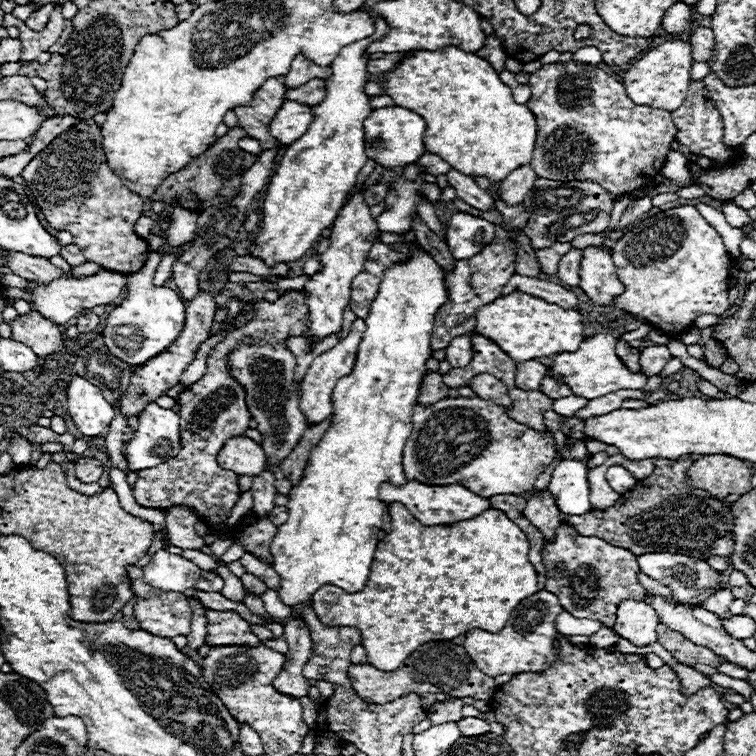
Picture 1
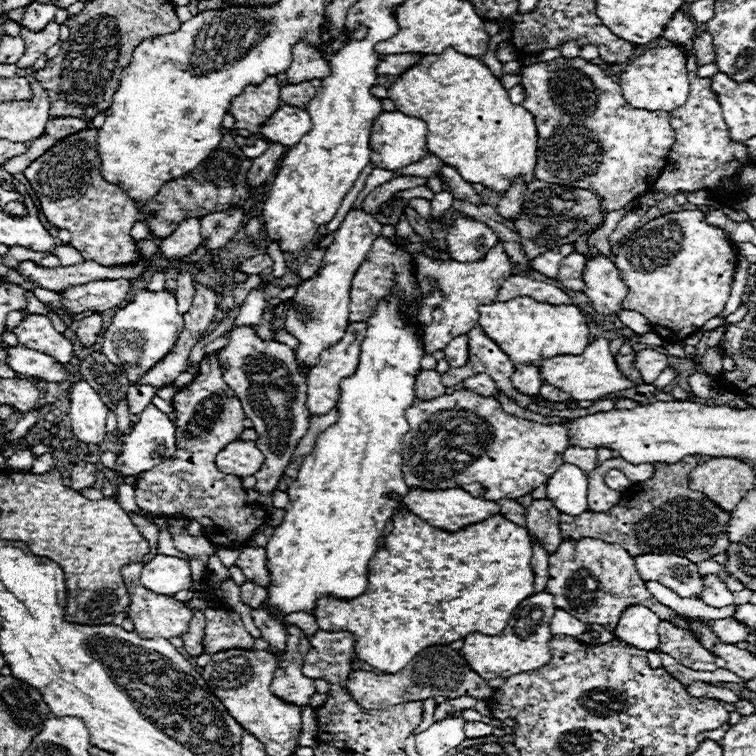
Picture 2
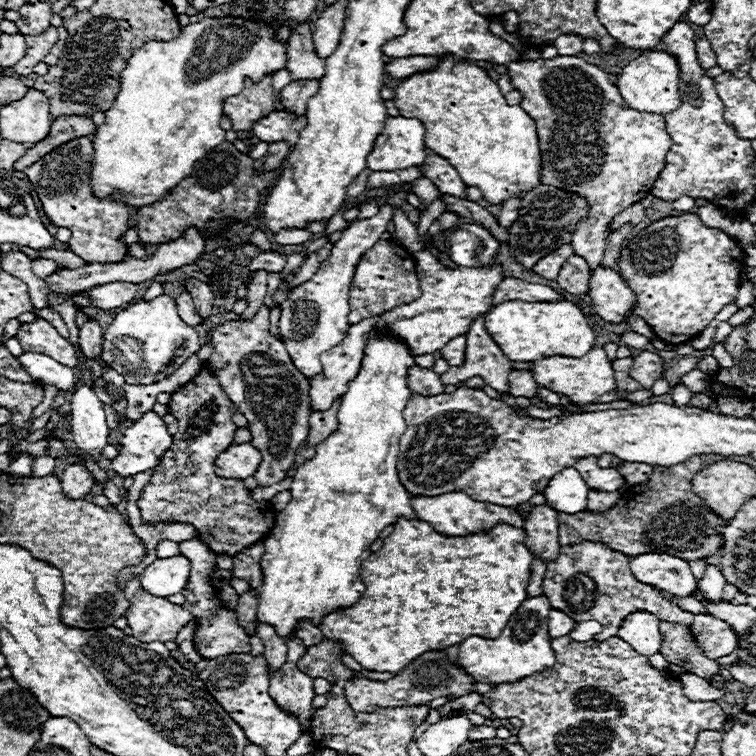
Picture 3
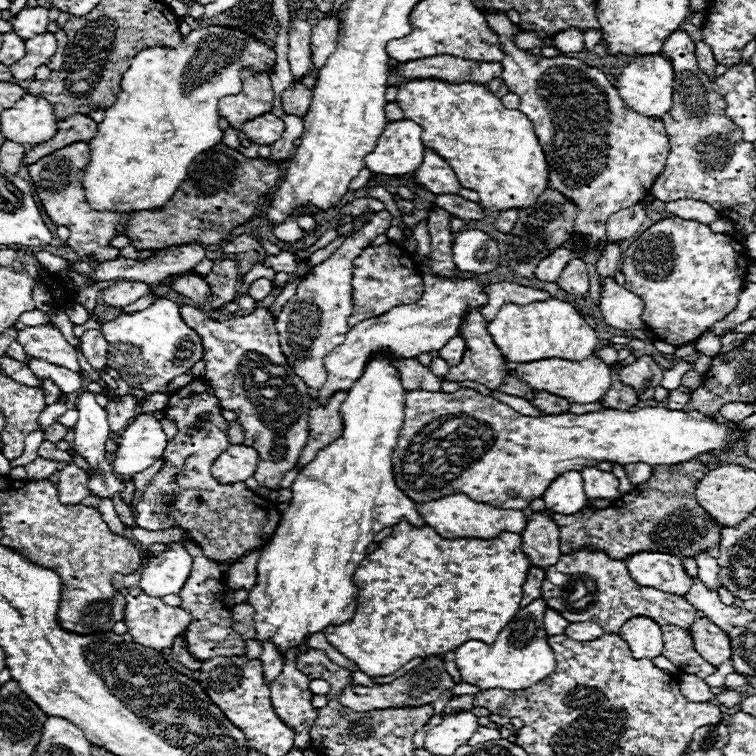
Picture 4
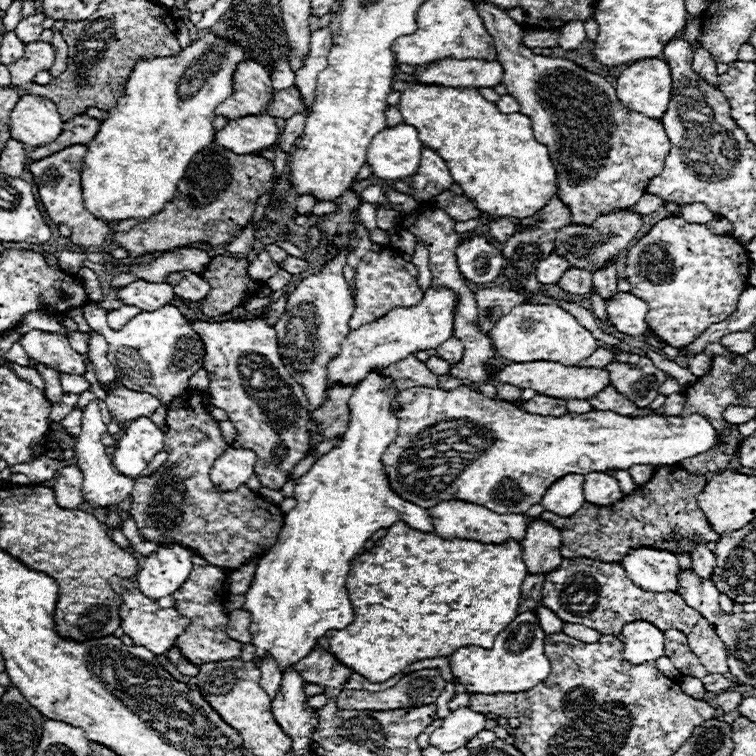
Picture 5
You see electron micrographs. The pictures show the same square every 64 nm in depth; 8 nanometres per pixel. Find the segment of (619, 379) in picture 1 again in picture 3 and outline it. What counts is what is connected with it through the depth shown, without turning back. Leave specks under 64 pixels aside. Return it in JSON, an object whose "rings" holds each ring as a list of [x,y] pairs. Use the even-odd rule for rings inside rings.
{"rings":[[[596,346],[588,356],[582,356],[580,360],[572,360],[566,356],[552,356],[548,360],[536,360],[528,366],[532,372],[532,378],[540,388],[548,388],[552,392],[558,392],[562,396],[568,396],[574,404],[590,404],[598,396],[614,390],[614,370],[612,362],[606,358],[606,352]]]}

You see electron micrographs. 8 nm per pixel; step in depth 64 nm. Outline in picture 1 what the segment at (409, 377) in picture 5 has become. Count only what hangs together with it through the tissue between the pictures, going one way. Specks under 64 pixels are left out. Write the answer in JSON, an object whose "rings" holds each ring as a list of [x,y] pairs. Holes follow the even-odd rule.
{"rings":[[[426,372],[420,384],[420,394],[418,402],[420,404],[434,404],[434,400],[446,398],[448,396],[448,386],[442,382],[442,376],[438,372]]]}

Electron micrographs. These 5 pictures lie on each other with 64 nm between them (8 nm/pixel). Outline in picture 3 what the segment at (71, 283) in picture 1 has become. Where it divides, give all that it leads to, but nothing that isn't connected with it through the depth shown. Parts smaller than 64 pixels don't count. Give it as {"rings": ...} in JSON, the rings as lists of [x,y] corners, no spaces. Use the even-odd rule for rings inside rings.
{"rings":[[[110,282],[110,284],[94,286],[92,306],[102,308],[102,310],[126,308],[136,298],[138,288],[140,288],[138,284],[130,284],[130,282]]]}

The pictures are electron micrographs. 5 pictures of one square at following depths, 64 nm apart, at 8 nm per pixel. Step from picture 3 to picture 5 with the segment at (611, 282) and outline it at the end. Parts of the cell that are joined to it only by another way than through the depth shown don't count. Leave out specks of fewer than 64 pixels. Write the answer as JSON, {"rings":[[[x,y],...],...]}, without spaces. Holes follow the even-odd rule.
{"rings":[[[618,292],[612,300],[606,302],[606,312],[608,312],[608,320],[622,334],[642,336],[648,332],[648,326],[646,326],[648,304],[632,294]]]}

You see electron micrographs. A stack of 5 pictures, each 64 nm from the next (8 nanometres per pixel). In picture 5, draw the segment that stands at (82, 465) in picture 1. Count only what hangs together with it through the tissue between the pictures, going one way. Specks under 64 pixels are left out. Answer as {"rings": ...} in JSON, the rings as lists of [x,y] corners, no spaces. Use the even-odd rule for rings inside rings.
{"rings":[[[66,466],[60,470],[56,484],[52,486],[56,500],[60,504],[60,508],[66,510],[76,510],[84,498],[82,498],[82,472],[76,466]]]}

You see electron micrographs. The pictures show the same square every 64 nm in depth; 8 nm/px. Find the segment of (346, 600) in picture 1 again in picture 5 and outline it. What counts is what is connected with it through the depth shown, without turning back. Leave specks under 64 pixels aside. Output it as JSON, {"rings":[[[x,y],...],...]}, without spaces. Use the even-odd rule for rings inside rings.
{"rings":[[[396,522],[374,546],[354,558],[346,590],[354,606],[354,620],[344,630],[326,632],[330,652],[368,682],[386,682],[410,664],[426,658],[450,656],[464,646],[492,648],[496,636],[518,616],[520,586],[528,570],[520,544],[480,544],[474,540],[442,540]]]}

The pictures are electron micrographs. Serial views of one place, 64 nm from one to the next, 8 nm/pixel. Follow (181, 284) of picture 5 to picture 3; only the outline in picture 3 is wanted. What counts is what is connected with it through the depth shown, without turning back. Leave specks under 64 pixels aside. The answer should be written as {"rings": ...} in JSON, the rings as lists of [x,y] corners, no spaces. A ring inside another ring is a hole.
{"rings":[[[188,278],[188,280],[182,282],[182,286],[192,296],[198,314],[202,318],[208,318],[210,316],[210,310],[212,310],[212,304],[214,304],[214,292],[212,292],[212,288],[206,282],[198,280],[198,278]]]}

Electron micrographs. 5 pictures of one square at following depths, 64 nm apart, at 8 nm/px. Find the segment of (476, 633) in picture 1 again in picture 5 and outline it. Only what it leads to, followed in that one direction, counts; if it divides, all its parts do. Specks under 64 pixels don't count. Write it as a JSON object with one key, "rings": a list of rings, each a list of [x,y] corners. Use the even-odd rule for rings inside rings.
{"rings":[[[534,612],[518,614],[500,636],[496,636],[494,648],[458,648],[450,656],[450,670],[460,684],[468,684],[468,694],[498,694],[498,692],[528,692],[538,686],[550,674],[550,662],[544,656],[544,638]]]}

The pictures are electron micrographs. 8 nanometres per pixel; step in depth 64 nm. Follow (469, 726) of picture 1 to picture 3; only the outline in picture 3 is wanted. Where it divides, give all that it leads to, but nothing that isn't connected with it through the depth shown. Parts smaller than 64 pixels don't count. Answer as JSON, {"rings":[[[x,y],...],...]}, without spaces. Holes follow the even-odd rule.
{"rings":[[[474,726],[472,732],[468,732],[468,738],[472,742],[488,740],[488,738],[494,738],[494,736],[496,736],[496,728],[492,728],[492,726]]]}

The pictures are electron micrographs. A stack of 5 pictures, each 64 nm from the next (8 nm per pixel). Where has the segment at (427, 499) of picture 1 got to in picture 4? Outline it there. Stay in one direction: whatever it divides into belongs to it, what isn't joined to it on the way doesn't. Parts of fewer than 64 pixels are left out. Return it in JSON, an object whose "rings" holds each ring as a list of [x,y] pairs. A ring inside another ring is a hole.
{"rings":[[[454,494],[454,496],[448,496],[444,500],[432,500],[432,504],[416,504],[416,506],[420,508],[420,514],[424,514],[426,524],[432,526],[444,538],[490,540],[490,538],[500,536],[502,532],[522,534],[526,528],[524,512],[504,512],[504,510],[492,508],[488,504],[468,500],[468,496],[456,496]]]}

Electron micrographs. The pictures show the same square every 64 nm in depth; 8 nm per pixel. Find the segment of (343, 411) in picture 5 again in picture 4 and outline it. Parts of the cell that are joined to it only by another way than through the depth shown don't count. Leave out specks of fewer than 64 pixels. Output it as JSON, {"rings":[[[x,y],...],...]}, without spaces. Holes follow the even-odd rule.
{"rings":[[[348,390],[334,392],[328,400],[328,404],[312,408],[310,410],[310,436],[308,444],[304,446],[304,452],[300,454],[298,464],[308,464],[316,458],[318,450],[322,450],[326,444],[332,444],[338,436],[342,436],[344,422],[340,416],[340,406],[346,400]]]}

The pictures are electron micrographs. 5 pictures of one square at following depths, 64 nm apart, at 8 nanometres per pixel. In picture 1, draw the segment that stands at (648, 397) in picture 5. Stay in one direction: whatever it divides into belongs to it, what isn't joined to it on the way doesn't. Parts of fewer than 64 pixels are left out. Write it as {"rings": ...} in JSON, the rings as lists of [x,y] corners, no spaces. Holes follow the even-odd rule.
{"rings":[[[648,346],[640,352],[640,370],[644,370],[644,374],[656,376],[662,370],[662,346]]]}

